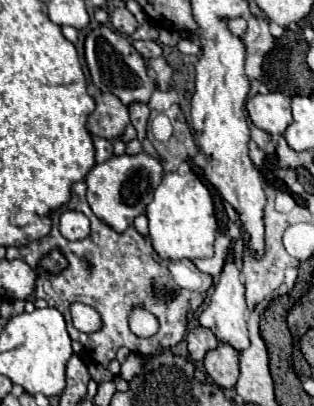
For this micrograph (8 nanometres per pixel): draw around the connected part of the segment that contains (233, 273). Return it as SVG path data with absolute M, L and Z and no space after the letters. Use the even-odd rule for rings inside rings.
M230 242L228 246L228 254L232 256L232 260L226 260L224 262L224 268L218 276L218 282L214 286L214 294L210 296L210 302L206 306L206 310L200 314L200 326L208 328L214 332L214 336L222 342L228 342L232 344L238 352L242 352L244 348L250 346L250 340L248 340L248 328L246 328L246 318L248 318L248 306L246 306L246 286L242 284L240 280L240 266L238 262L242 260L242 250L234 250L236 242Z

